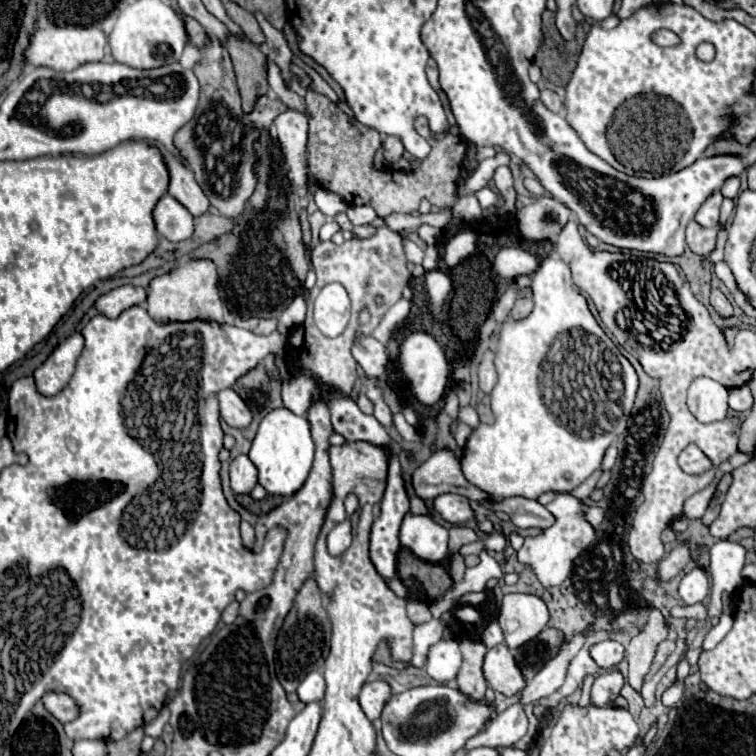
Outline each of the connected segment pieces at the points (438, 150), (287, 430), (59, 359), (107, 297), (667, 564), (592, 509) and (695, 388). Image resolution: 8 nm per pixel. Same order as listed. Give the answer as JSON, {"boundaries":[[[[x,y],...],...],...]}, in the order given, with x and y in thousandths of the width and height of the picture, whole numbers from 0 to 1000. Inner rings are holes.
{"boundaries":[[[[409,119],[403,132],[409,151],[406,214],[411,233],[422,241],[425,249],[448,257],[459,270],[493,272],[499,286],[512,286],[517,280],[552,280],[557,262],[565,262],[578,275],[597,275],[602,270],[607,220],[612,212],[612,201],[618,198],[618,190],[612,196],[612,183],[599,177],[589,177],[589,183],[575,183],[567,172],[565,156],[554,153],[549,159],[549,169],[573,193],[570,204],[544,230],[528,225],[522,225],[522,230],[499,228],[493,222],[493,206],[504,190],[501,175],[475,164],[470,156],[462,156],[443,140],[443,135],[417,119]]],[[[366,540],[356,545],[343,561],[340,577],[329,595],[329,608],[340,619],[340,638],[358,656],[388,656],[403,640],[406,627],[414,614],[414,582],[409,571],[409,558],[398,550],[390,550],[380,540]]],[[[98,439],[97,444],[81,452],[70,468],[44,492],[49,519],[57,524],[73,524],[75,516],[83,516],[98,493],[110,460],[111,447],[106,439]]],[[[157,378],[142,389],[136,389],[134,394],[128,394],[126,407],[131,410],[131,415],[142,418],[142,421],[155,421],[163,410],[179,405],[179,402],[189,402],[194,394],[194,384],[184,381],[184,378]]],[[[901,717],[901,720],[896,720],[896,722],[885,730],[885,735],[880,735],[880,738],[874,741],[869,757],[872,757],[872,762],[874,762],[877,767],[885,767],[885,765],[890,765],[893,759],[898,759],[901,754],[906,754],[914,741],[917,741],[914,725],[909,722],[909,717]]],[[[780,669],[774,679],[774,685],[783,696],[790,697],[800,685],[800,676],[790,669]]],[[[922,500],[909,519],[909,537],[925,558],[946,558],[962,553],[962,513],[940,500]]]]}

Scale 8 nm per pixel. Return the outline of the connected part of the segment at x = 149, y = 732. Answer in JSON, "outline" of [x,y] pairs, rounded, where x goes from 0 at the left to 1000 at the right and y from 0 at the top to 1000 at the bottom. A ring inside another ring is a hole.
{"outline":[[[216,937],[213,942],[210,942],[210,947],[200,955],[200,958],[194,958],[189,966],[192,966],[192,974],[200,974],[200,976],[210,976],[213,974],[213,968],[216,968],[216,960],[221,958],[221,952],[224,952],[224,939],[221,937]]]}

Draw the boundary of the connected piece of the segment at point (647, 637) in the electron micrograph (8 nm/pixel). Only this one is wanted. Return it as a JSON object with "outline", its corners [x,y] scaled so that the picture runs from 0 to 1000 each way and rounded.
{"outline":[[[856,804],[857,820],[853,831],[843,836],[829,852],[829,876],[832,876],[832,894],[829,902],[843,915],[848,913],[851,897],[861,881],[866,860],[874,847],[880,847],[885,835],[885,825],[870,806]]]}

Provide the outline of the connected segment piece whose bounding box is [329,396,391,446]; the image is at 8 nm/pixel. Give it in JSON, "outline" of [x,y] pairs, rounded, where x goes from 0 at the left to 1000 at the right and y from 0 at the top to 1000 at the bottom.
{"outline":[[[443,524],[435,537],[440,566],[456,582],[483,582],[501,590],[517,587],[512,569],[499,558],[499,553],[483,550],[464,526]]]}

